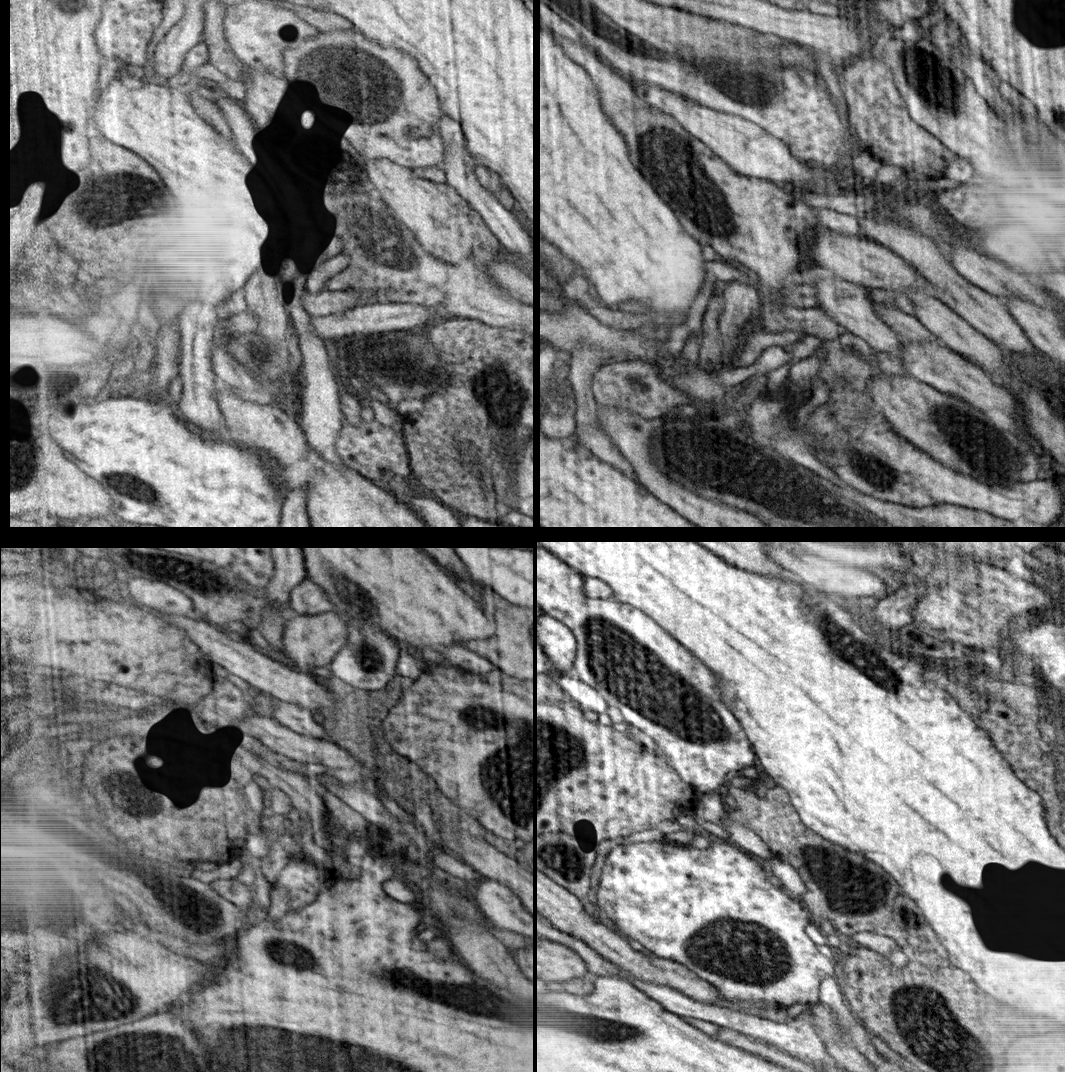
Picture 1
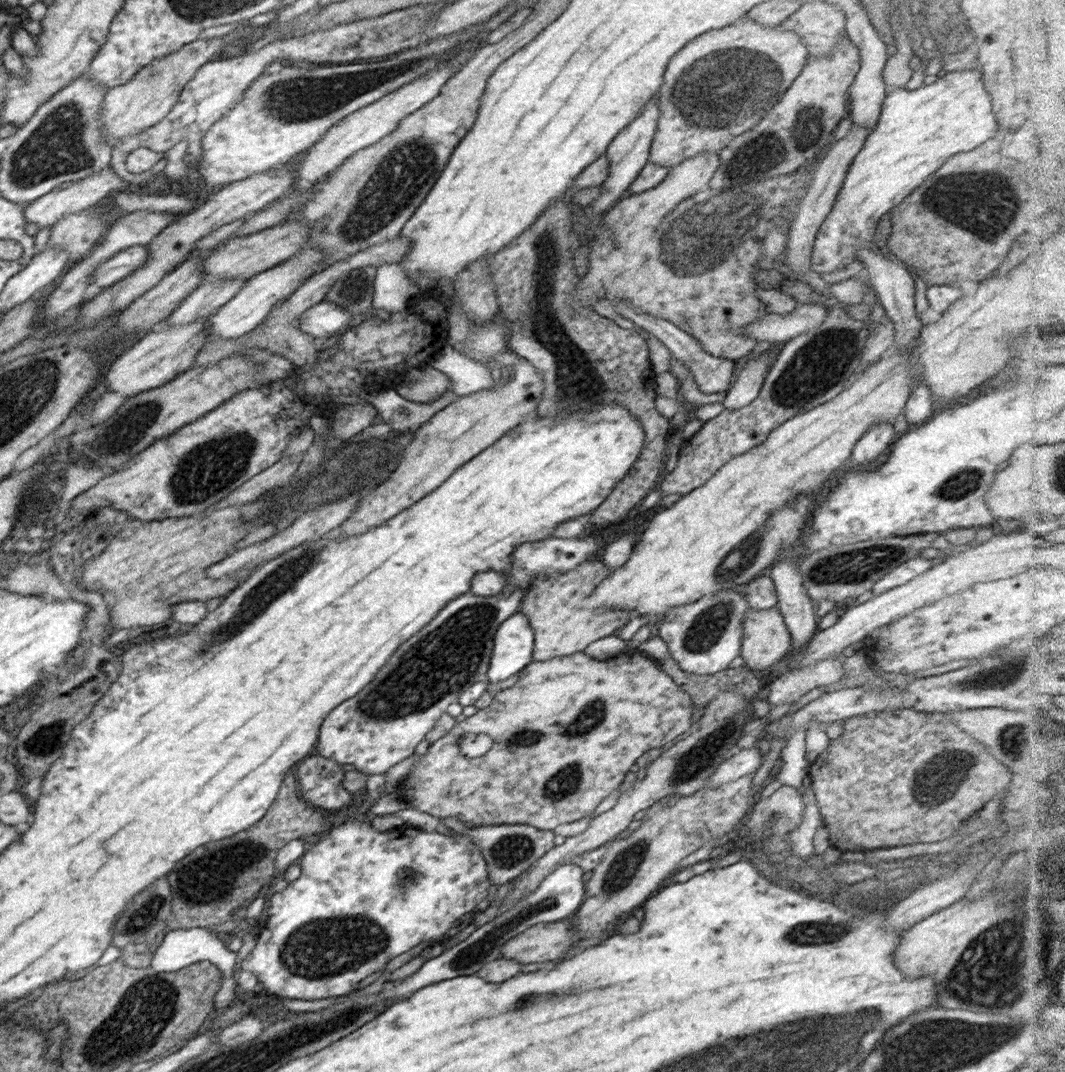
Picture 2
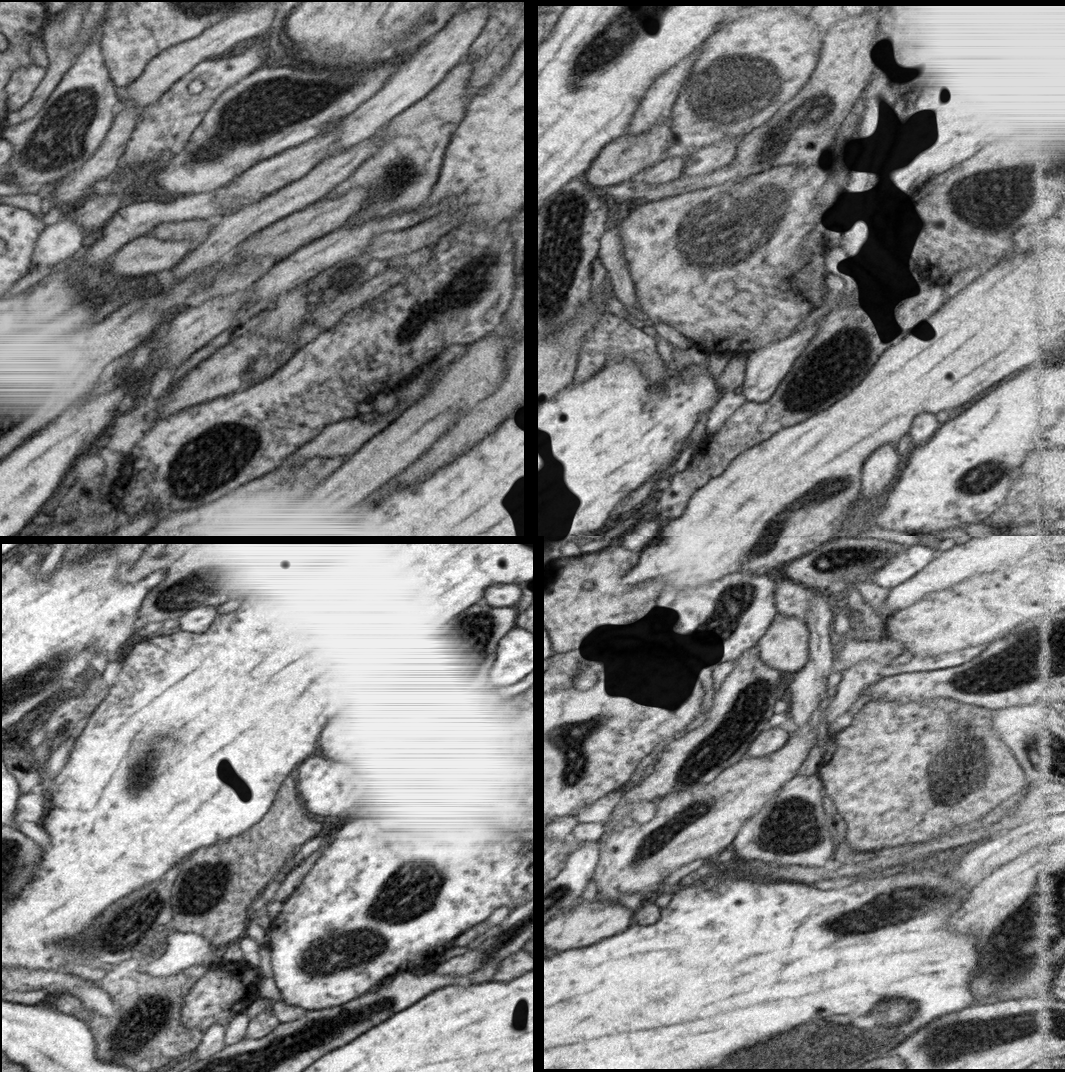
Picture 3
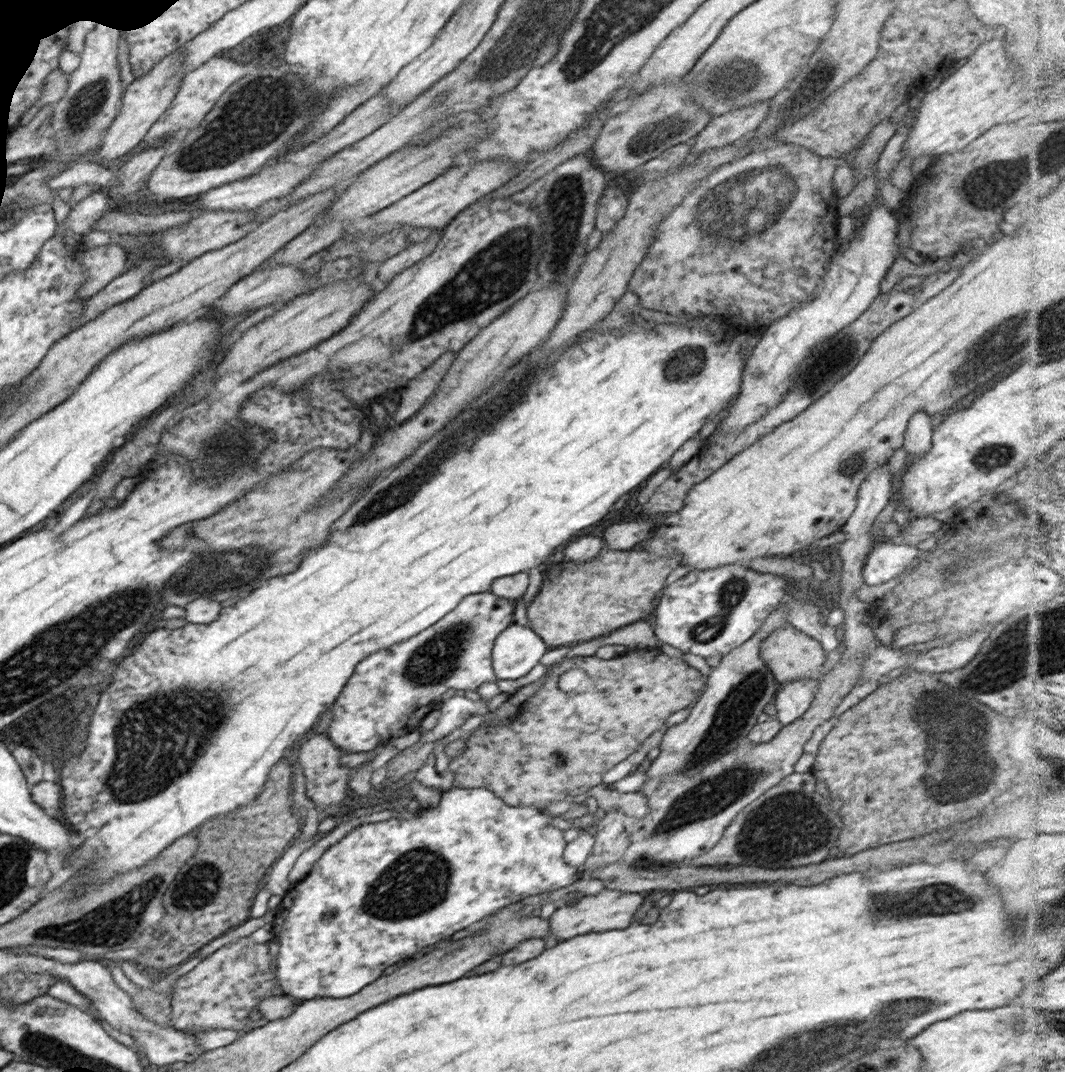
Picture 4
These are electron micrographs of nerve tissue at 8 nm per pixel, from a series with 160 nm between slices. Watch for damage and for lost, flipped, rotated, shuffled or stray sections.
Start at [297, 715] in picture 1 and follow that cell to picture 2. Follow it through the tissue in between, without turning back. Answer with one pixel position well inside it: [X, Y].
[796, 684]

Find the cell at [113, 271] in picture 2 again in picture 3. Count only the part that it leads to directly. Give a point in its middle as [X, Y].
[144, 256]

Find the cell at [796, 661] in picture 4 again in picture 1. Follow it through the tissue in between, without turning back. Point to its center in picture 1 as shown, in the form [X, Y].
[314, 641]

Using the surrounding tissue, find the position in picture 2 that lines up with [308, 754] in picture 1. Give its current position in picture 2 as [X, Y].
[757, 743]

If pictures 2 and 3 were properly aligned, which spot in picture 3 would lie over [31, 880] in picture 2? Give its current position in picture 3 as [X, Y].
[33, 888]

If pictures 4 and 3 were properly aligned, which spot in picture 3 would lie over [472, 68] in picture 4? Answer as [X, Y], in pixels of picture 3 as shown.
[463, 70]

